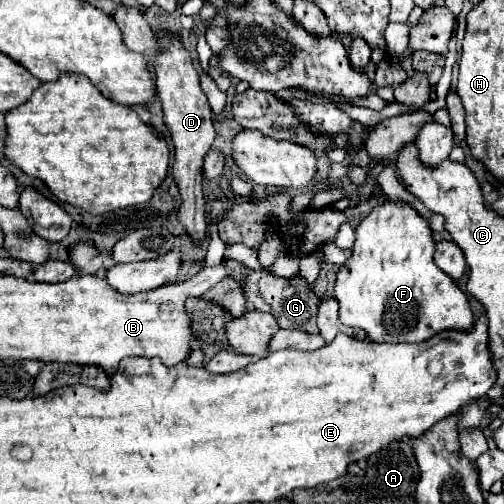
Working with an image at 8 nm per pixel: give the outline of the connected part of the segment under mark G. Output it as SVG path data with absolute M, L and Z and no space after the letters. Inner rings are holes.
M242 268L246 270L244 274L244 296L250 302L252 308L260 310L260 312L270 312L274 314L274 318L278 320L280 328L294 328L294 330L304 330L308 334L318 334L318 326L316 326L316 316L318 316L318 306L320 306L320 298L308 290L308 284L304 278L300 276L292 276L292 278L280 278L274 276L266 270L250 270L250 268Z

